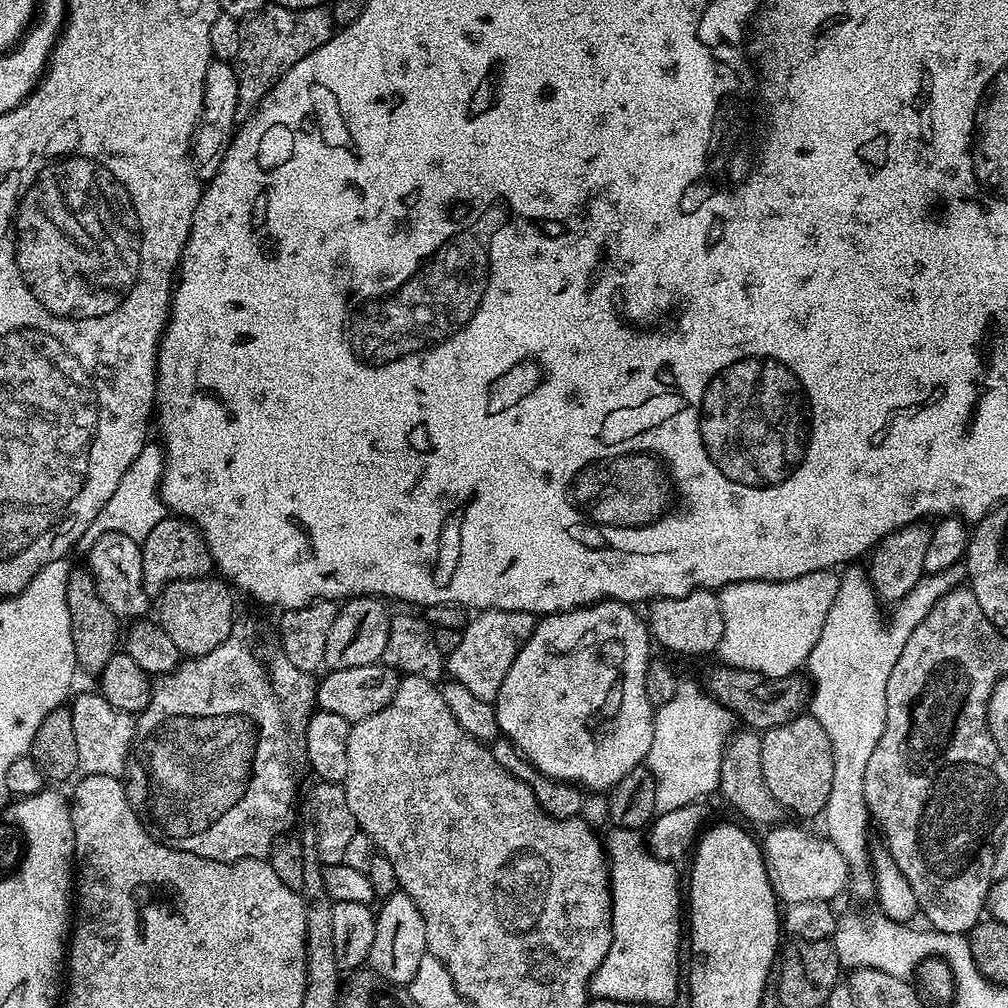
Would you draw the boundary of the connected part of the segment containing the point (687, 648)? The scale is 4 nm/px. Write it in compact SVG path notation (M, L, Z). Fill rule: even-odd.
M697 588L695 592L685 596L662 596L659 600L653 600L647 605L646 623L649 633L657 645L669 648L672 652L681 652L684 656L704 656L707 652L715 653L720 646L724 619L720 609L720 597L715 591L706 588Z

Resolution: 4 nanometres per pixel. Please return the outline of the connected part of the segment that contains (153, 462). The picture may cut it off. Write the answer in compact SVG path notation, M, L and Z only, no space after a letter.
M146 442L138 458L131 463L131 468L119 479L118 490L114 490L113 497L102 506L102 510L91 522L87 533L95 538L104 533L118 532L126 534L131 540L142 542L146 534L164 518L166 512L159 498L160 479L163 476L165 463L161 445L156 442Z

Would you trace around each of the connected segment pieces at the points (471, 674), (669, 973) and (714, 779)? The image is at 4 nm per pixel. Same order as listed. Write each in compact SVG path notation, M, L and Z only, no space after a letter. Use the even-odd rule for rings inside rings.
M486 608L477 611L461 631L454 654L446 657L447 675L466 686L470 694L489 702L495 701L518 650L522 650L522 646L536 629L537 623L537 617L533 613L522 610Z
M613 827L611 831L612 833L609 834L608 840L606 836L606 855L610 861L610 879L612 882L612 941L602 966L598 966L598 970L592 975L590 992L593 997L601 1000L621 1000L622 1002L630 1002L634 1006L660 1004L667 998L668 991L679 980L680 983L682 980L682 972L680 976L680 900L682 904L682 888L676 885L677 865L667 860L659 860L658 857L652 855L651 851L646 850L645 841L639 831L618 827Z
M685 679L678 686L674 698L655 709L652 718L654 738L650 742L647 759L652 766L681 764L688 768L688 772L680 776L680 788L688 792L687 799L692 802L704 798L700 796L710 795L712 791L715 793L720 787L720 768L724 765L726 741L729 739L728 731L732 728L733 716L715 696L701 685L700 688L694 681Z

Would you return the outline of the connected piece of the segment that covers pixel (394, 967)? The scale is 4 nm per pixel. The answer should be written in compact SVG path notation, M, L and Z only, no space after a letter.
M397 890L392 895L383 897L382 904L384 912L375 913L374 942L368 951L367 967L391 984L411 985L428 950L426 922L422 922L418 906L414 906L414 902L405 892Z

